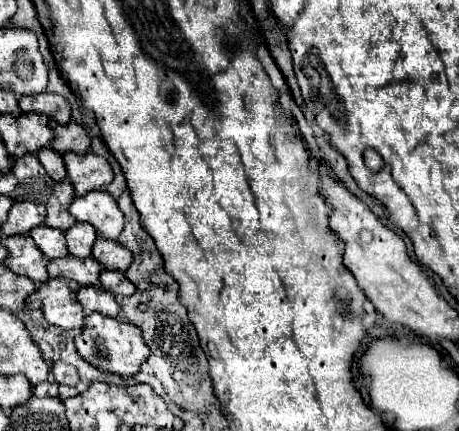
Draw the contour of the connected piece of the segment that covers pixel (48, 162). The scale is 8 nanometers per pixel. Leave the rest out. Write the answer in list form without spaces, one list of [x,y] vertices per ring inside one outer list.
[[[46,147],[46,149],[40,149],[36,155],[38,155],[38,159],[40,159],[42,167],[46,169],[46,173],[50,175],[50,179],[52,179],[52,181],[60,183],[60,181],[64,181],[64,179],[66,179],[64,161],[62,161],[62,157],[60,157],[60,155],[56,155],[56,151],[52,151],[50,147]]]

